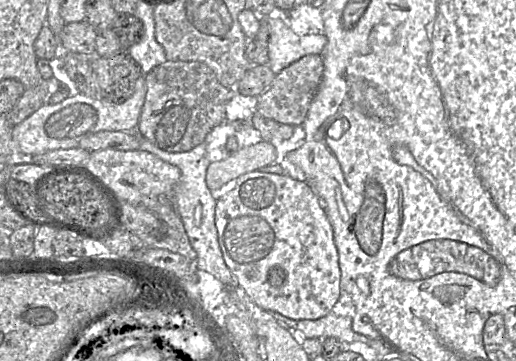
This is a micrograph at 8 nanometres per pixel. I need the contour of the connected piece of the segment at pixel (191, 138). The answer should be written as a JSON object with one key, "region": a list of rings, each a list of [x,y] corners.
{"region":[[[170,61],[144,75],[146,96],[137,133],[167,152],[186,152],[203,143],[207,134],[225,121],[226,104],[236,89],[223,86],[214,71],[199,61]]]}

